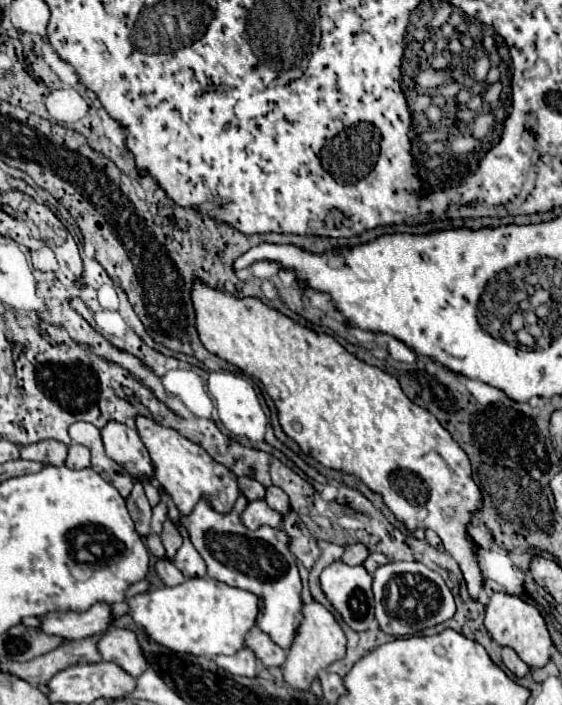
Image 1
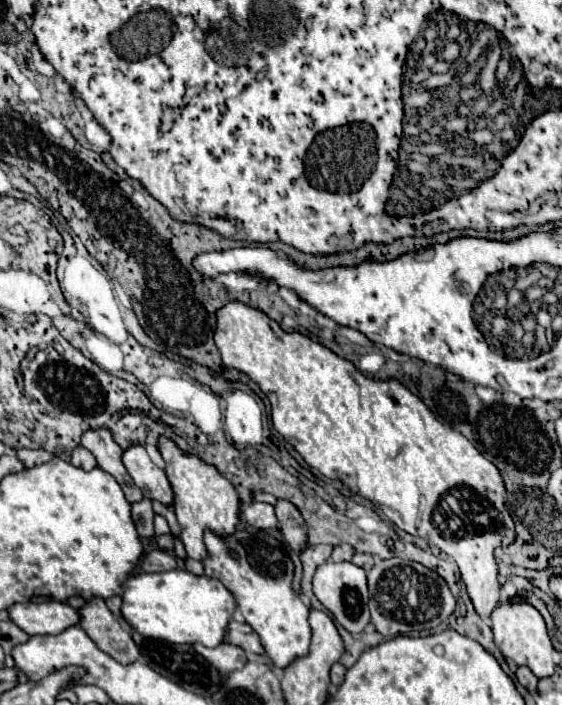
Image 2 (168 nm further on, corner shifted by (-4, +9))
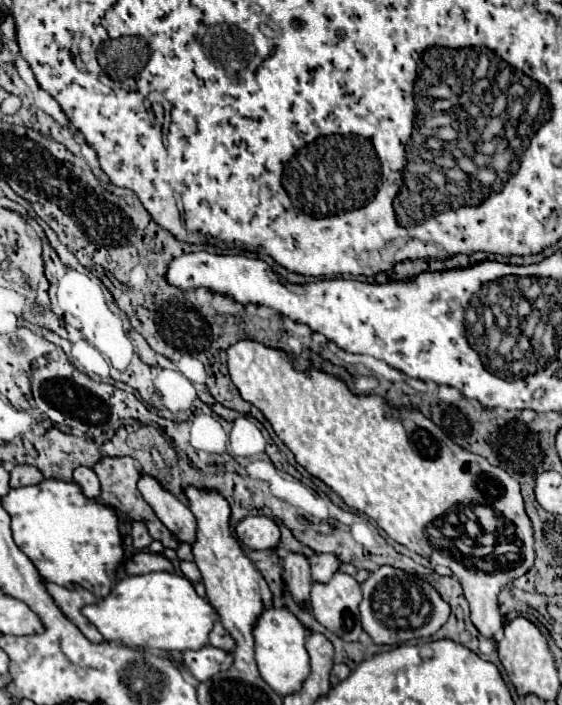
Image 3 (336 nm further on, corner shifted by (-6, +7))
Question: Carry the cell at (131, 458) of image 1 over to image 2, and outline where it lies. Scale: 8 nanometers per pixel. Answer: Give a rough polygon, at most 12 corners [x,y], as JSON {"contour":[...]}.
{"contour":[[131,444],[123,464],[143,496],[173,502],[165,472],[143,446]]}

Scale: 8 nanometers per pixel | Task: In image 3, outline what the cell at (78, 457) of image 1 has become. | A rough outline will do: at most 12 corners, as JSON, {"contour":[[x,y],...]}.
{"contour":[[79,466],[73,480],[87,498],[99,498],[99,480],[91,468]]}

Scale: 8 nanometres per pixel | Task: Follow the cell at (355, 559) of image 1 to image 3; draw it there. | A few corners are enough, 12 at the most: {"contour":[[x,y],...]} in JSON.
{"contour":[[333,554],[309,558],[311,580],[329,582],[339,568]]}

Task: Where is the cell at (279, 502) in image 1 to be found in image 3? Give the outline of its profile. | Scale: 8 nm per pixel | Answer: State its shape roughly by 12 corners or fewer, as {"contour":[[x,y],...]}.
{"contour":[[287,554],[283,578],[293,600],[307,606],[311,572],[307,556]]}

